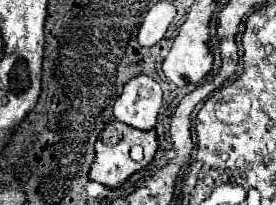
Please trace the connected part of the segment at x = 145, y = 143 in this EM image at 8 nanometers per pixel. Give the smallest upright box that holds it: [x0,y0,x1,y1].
[90,122,158,188]

